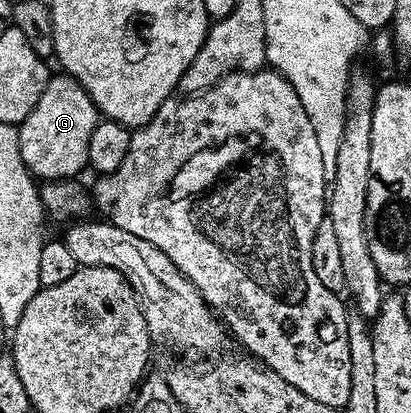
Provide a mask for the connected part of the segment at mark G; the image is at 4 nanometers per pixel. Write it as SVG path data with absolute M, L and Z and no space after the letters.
M68 74L50 75L35 110L17 128L19 154L25 163L25 169L38 181L72 180L80 177L81 167L89 163L87 146L91 143L91 130L95 130L99 113L95 102L79 86L74 76Z

